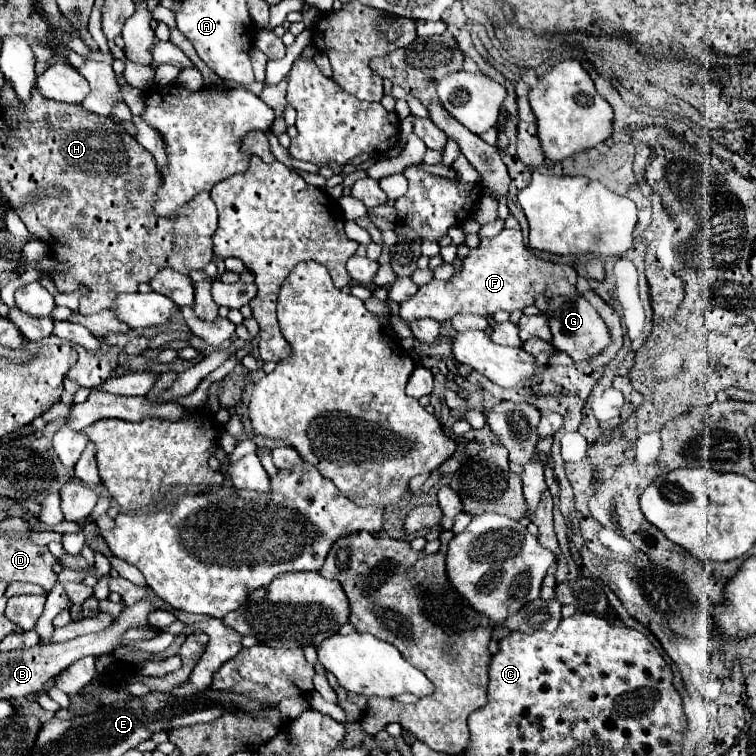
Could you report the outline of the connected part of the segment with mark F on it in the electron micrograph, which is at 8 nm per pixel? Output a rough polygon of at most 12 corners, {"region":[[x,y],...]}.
{"region":[[519,229],[481,239],[399,317],[451,321],[575,295],[571,265],[535,257]]}

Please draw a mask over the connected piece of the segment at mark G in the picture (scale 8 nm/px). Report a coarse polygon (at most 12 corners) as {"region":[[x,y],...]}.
{"region":[[579,297],[551,299],[555,349],[573,361],[611,343],[605,321]]}

